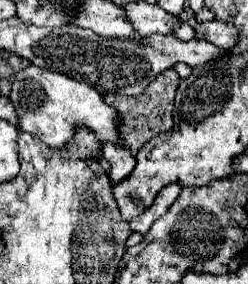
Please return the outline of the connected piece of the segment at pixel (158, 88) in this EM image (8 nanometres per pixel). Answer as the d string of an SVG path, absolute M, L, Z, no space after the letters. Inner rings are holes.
M169 68L167 72L161 72L153 84L139 96L133 98L121 98L121 96L107 96L105 100L117 108L117 112L121 114L123 122L121 122L121 136L125 138L125 144L129 146L129 150L135 154L147 140L151 140L153 136L171 130L173 126L173 118L171 118L171 110L173 110L173 98L175 98L175 90L179 86L179 76L173 68Z

